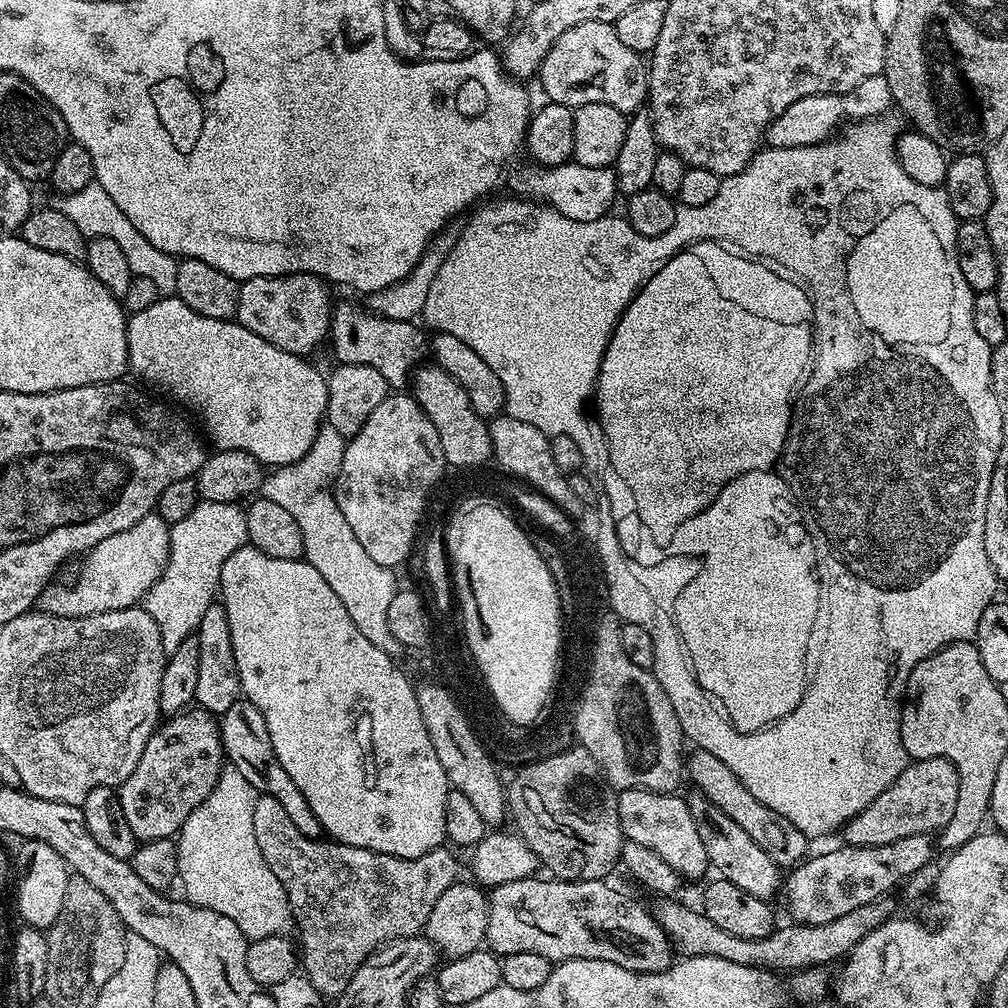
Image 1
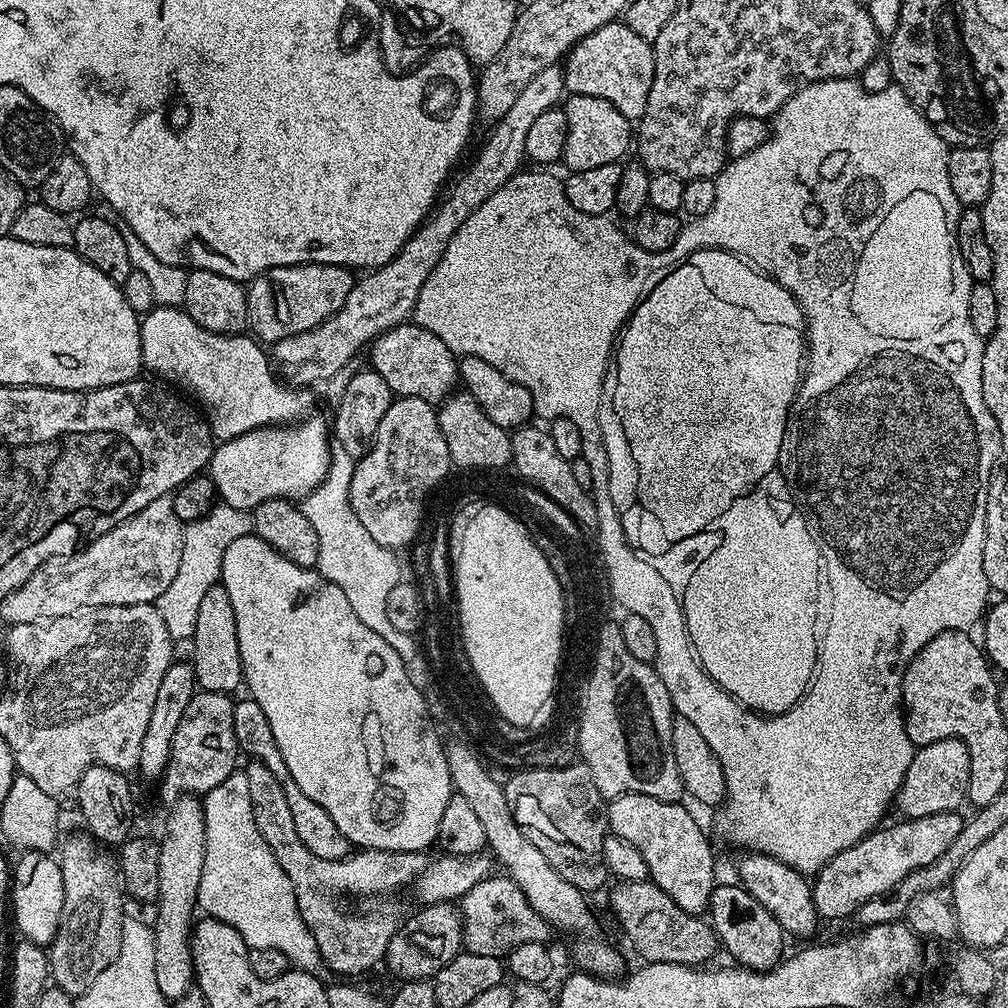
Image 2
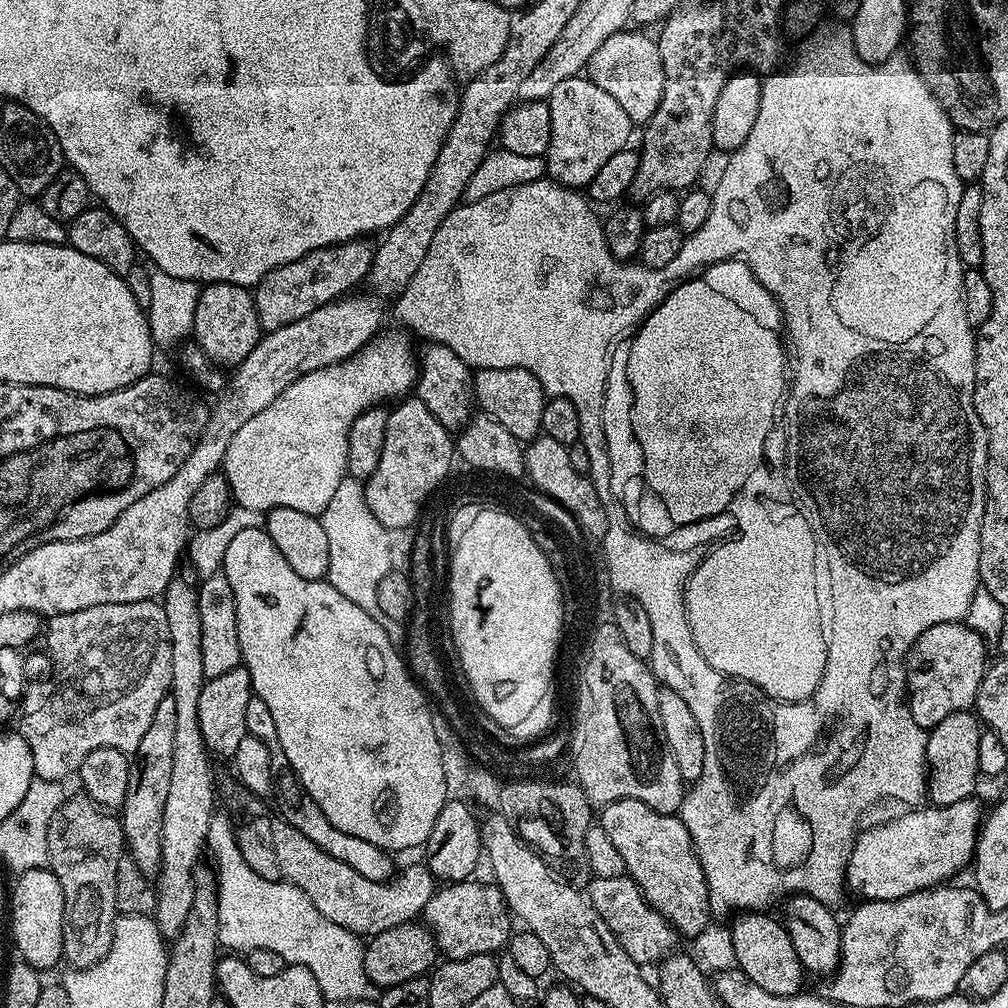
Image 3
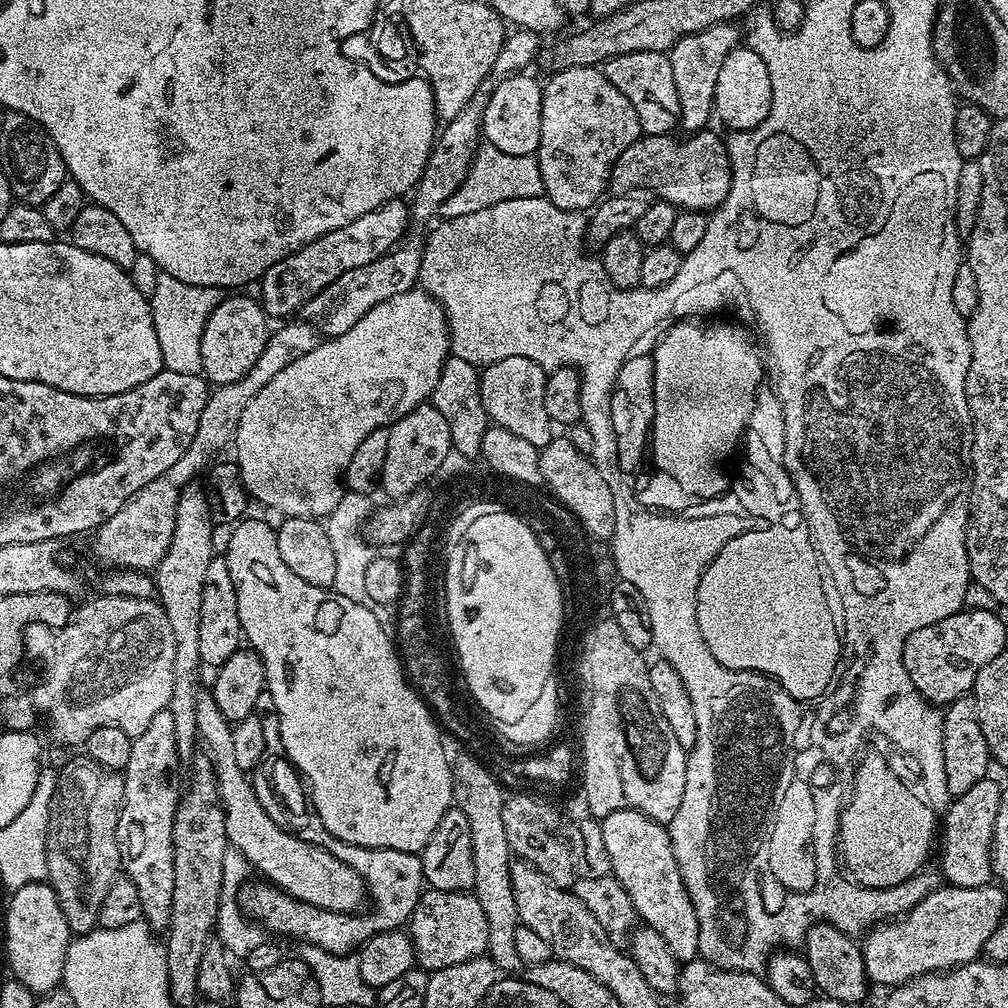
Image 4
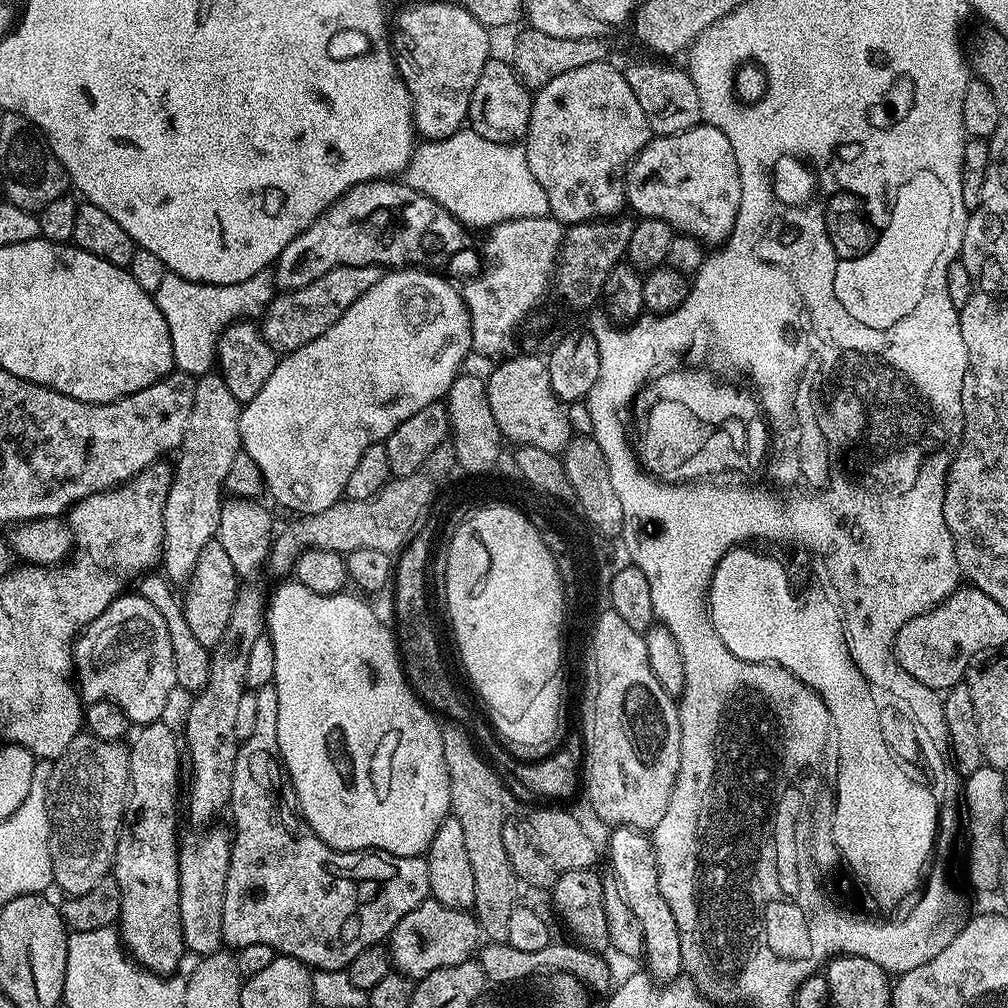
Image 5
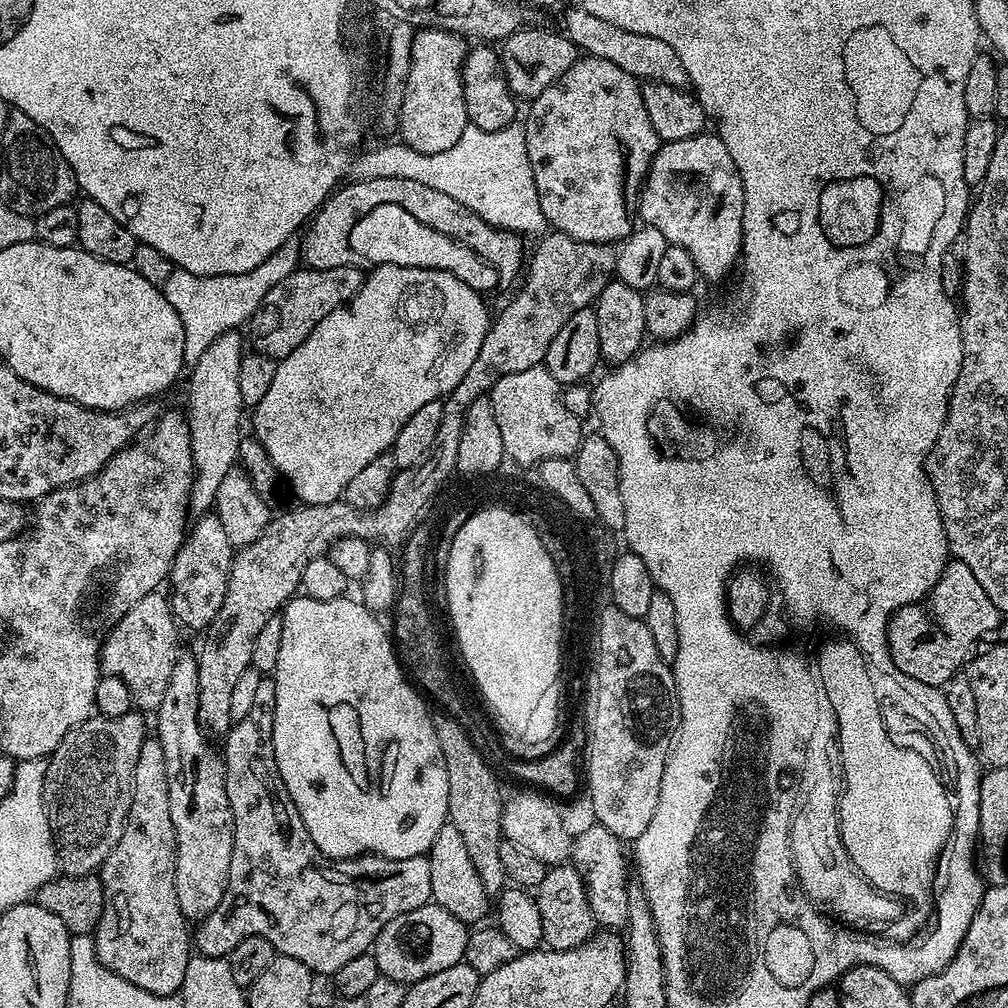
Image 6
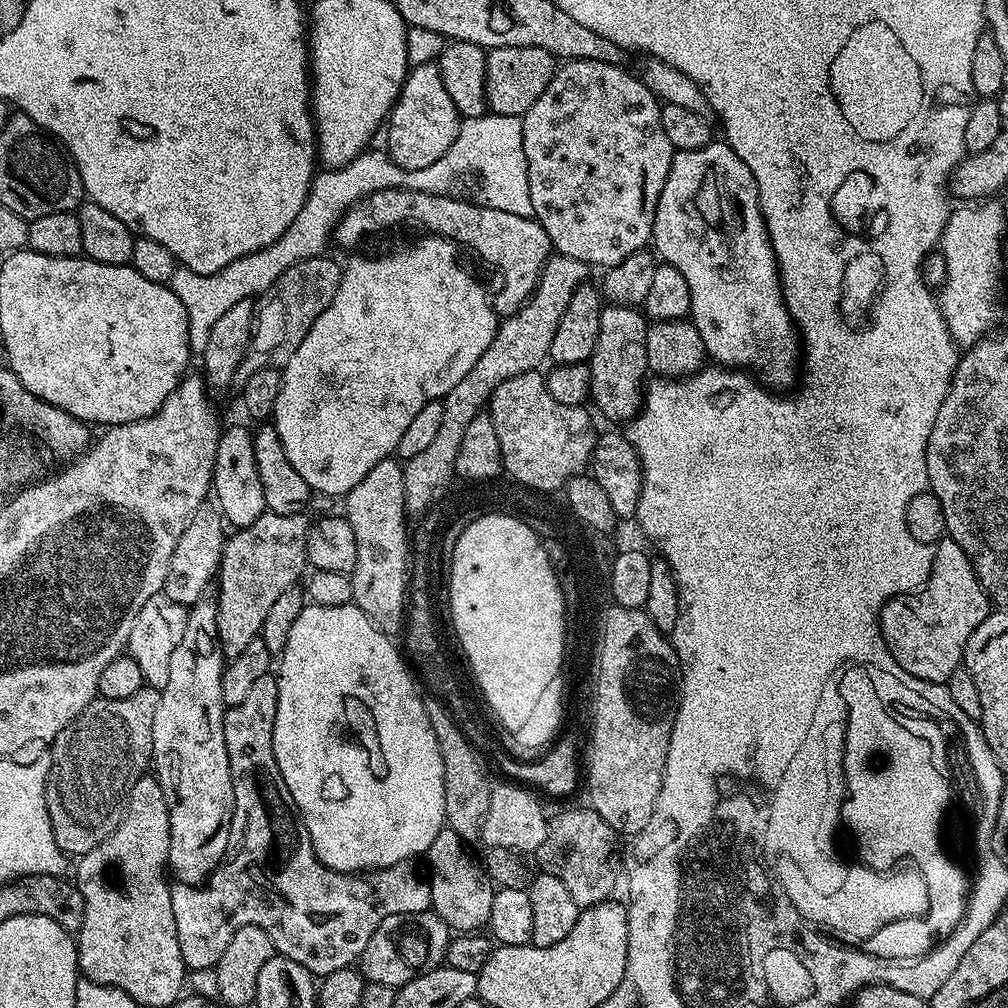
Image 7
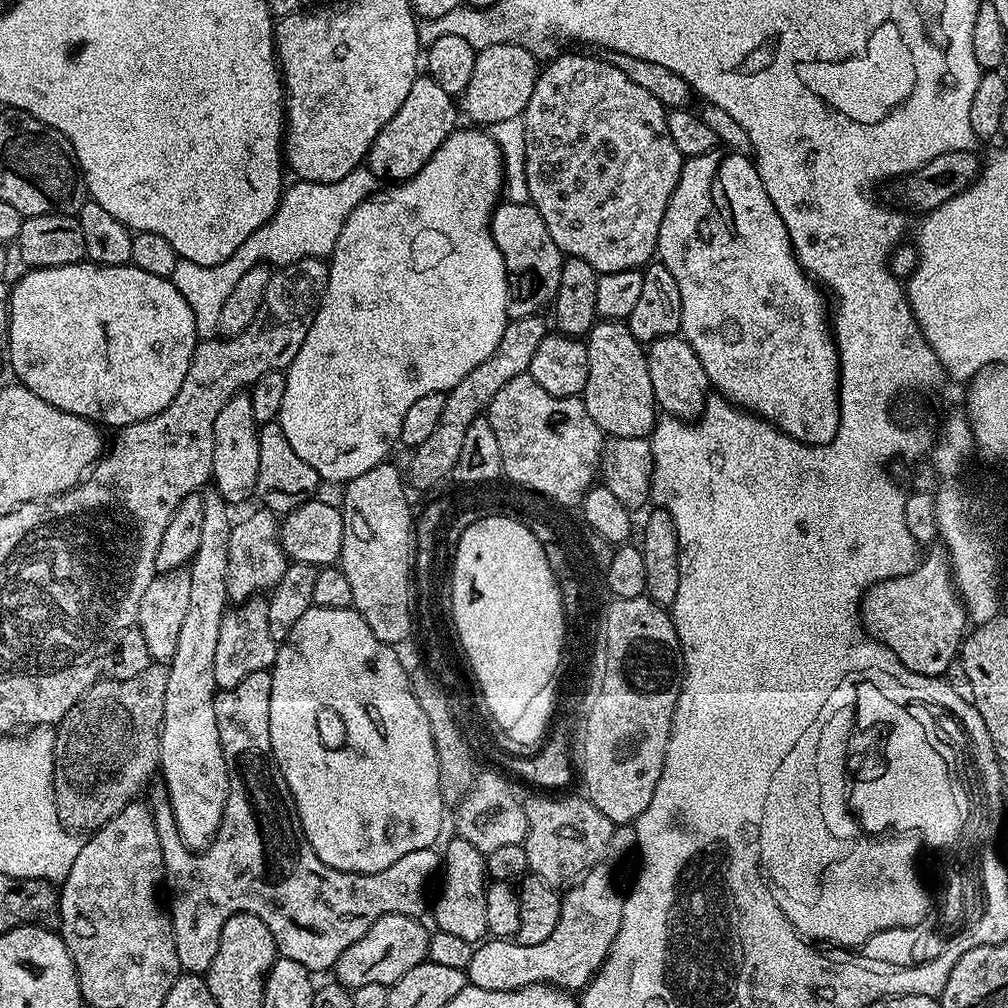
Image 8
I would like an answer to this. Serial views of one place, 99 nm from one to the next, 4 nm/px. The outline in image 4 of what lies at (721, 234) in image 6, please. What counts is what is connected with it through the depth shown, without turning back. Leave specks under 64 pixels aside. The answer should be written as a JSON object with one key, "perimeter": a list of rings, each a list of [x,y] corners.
{"perimeter":[[[701,130],[685,135],[685,140],[675,140],[675,135],[641,135],[614,162],[608,179],[613,193],[629,192],[635,188],[645,188],[653,197],[673,204],[678,210],[711,213],[720,207],[730,194],[732,167],[728,157],[728,146],[712,130]]]}

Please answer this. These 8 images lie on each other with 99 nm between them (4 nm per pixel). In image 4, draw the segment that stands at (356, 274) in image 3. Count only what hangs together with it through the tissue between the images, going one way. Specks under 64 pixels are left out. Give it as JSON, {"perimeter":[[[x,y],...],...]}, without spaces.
{"perimeter":[[[403,199],[391,200],[370,210],[370,214],[362,214],[362,218],[354,218],[354,222],[338,230],[330,230],[330,234],[322,234],[322,238],[314,238],[314,242],[302,246],[302,250],[290,254],[284,261],[274,262],[274,266],[270,266],[258,281],[258,299],[264,311],[272,318],[295,317],[304,304],[310,302],[314,294],[330,286],[334,278],[346,274],[346,270],[358,270],[358,266],[366,266],[377,256],[391,252],[405,239],[408,224],[409,205]]]}

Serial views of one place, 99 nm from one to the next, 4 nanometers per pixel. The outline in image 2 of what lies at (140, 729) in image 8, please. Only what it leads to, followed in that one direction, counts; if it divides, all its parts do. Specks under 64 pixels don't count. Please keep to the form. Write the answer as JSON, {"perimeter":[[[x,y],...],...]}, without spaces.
{"perimeter":[[[83,835],[70,837],[58,848],[64,913],[58,934],[47,949],[51,983],[73,998],[81,996],[94,978],[116,961],[122,950],[122,926],[126,919],[123,912],[125,897],[118,883],[118,868],[113,857],[111,860],[91,835]]]}

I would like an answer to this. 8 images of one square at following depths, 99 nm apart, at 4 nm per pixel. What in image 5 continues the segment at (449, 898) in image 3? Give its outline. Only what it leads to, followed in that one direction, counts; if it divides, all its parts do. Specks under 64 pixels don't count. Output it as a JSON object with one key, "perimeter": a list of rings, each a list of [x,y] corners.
{"perimeter":[[[429,898],[410,910],[410,914],[406,914],[398,926],[394,926],[391,936],[386,940],[386,951],[395,971],[417,981],[426,974],[434,974],[434,970],[458,966],[473,959],[481,940],[480,925],[471,911],[442,906],[442,902]]]}

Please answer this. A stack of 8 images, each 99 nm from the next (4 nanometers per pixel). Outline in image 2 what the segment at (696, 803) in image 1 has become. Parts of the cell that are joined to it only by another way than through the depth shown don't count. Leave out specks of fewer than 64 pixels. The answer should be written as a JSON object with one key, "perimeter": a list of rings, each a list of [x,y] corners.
{"perimeter":[[[748,854],[745,857],[740,864],[739,883],[750,894],[754,894],[754,898],[758,898],[758,902],[762,902],[770,914],[774,914],[778,926],[782,926],[789,937],[814,931],[818,917],[809,877],[797,868],[791,868],[784,860],[775,860],[773,856]]]}

